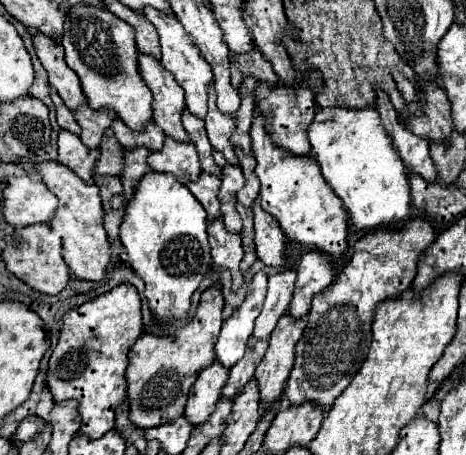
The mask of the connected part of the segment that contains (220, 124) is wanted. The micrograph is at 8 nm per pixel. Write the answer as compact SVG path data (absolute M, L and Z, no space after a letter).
M212 86L208 92L208 116L204 122L206 122L206 132L208 132L208 140L210 140L212 148L222 152L224 158L228 160L228 164L238 164L238 158L234 154L234 146L230 144L230 136L236 128L234 118L222 114L216 108L216 94L214 94Z

